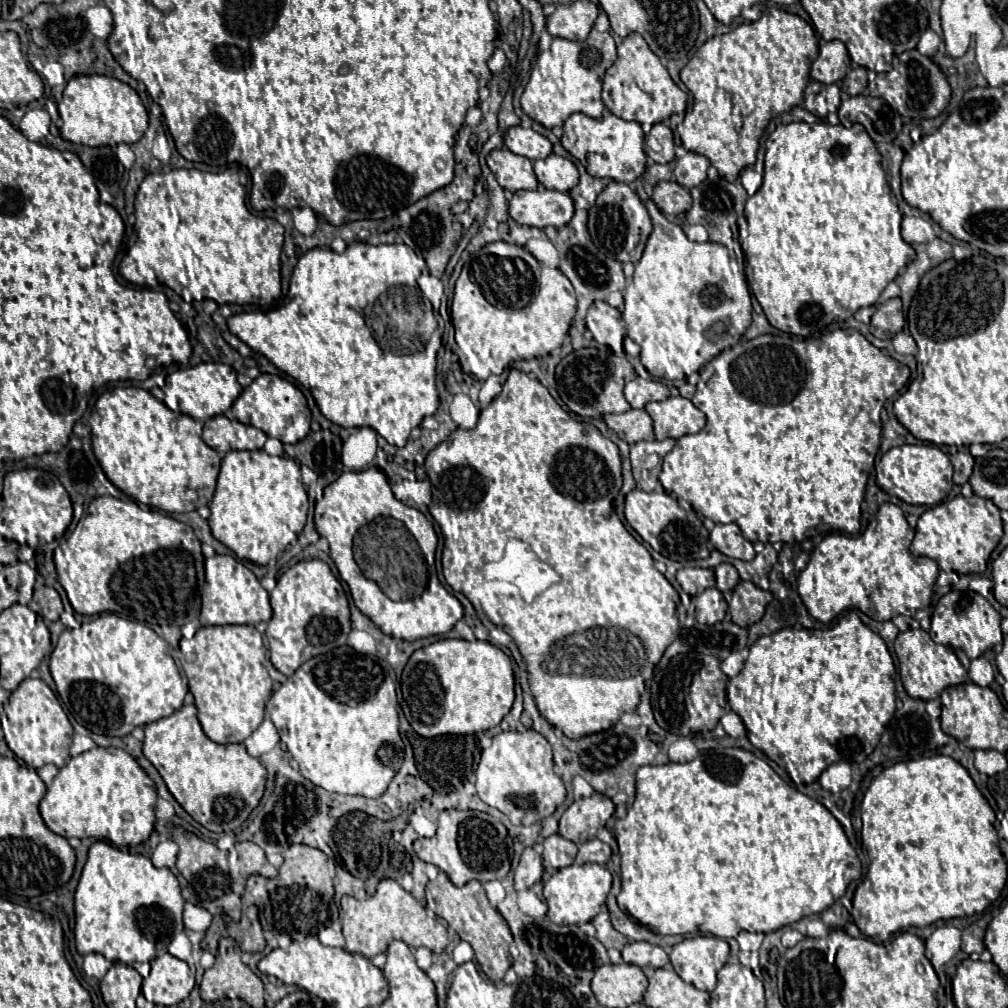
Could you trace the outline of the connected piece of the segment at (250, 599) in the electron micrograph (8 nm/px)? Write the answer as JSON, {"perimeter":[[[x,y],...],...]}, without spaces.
{"perimeter":[[[216,554],[205,560],[205,585],[201,591],[200,624],[258,624],[272,618],[269,593],[260,586],[252,570],[228,554]]]}

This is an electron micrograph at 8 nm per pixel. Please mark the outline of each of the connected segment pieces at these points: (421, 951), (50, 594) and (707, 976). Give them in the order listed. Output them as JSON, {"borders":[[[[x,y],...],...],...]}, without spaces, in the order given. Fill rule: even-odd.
{"borders":[[[[416,948],[416,950],[414,950],[414,956],[416,956],[418,966],[420,966],[422,970],[428,970],[430,964],[432,964],[432,956],[434,956],[434,954],[432,954],[428,948]]],[[[47,586],[35,588],[33,598],[27,606],[32,612],[36,612],[40,616],[42,622],[45,619],[47,621],[56,621],[63,612],[60,595],[55,589]],[[43,589],[48,591],[42,591]]],[[[716,936],[686,938],[670,952],[670,962],[676,974],[696,986],[698,990],[712,992],[716,988],[716,974],[728,962],[730,946]]]]}

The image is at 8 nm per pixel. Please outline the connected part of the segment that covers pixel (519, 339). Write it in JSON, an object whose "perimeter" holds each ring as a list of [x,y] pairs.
{"perimeter":[[[502,240],[486,244],[476,254],[472,254],[472,258],[464,264],[454,290],[450,315],[455,330],[455,341],[461,351],[458,355],[459,364],[463,372],[472,374],[476,380],[484,382],[490,374],[502,374],[504,368],[514,360],[546,356],[554,348],[558,348],[566,338],[574,312],[576,312],[574,288],[558,268],[542,266],[522,246],[508,244]]]}

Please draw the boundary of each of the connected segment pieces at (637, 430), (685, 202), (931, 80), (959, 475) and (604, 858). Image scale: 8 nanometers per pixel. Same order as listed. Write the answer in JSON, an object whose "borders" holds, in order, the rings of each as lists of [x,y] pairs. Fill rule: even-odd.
{"borders":[[[[628,410],[622,414],[606,414],[604,422],[628,444],[636,444],[640,440],[654,438],[652,418],[648,416],[646,410]]],[[[662,180],[654,186],[654,194],[652,194],[654,204],[664,212],[664,214],[682,214],[688,212],[688,208],[692,206],[692,198],[688,188],[680,186],[674,180]]],[[[906,50],[892,62],[892,70],[884,74],[876,74],[874,81],[868,83],[868,92],[871,97],[884,98],[896,112],[900,112],[906,118],[924,120],[924,118],[936,118],[942,114],[942,110],[950,102],[952,88],[946,80],[946,74],[934,64],[932,58],[920,54],[918,50]]],[[[958,452],[958,454],[950,456],[950,462],[952,462],[952,466],[954,466],[954,482],[956,482],[956,484],[968,482],[968,478],[970,478],[970,474],[972,474],[974,458],[972,458],[970,454]]],[[[592,838],[592,840],[586,840],[584,844],[580,844],[580,850],[578,850],[578,856],[576,856],[576,862],[578,864],[586,864],[586,862],[596,862],[600,866],[606,866],[606,862],[610,860],[610,846],[600,842],[598,838]]]]}

